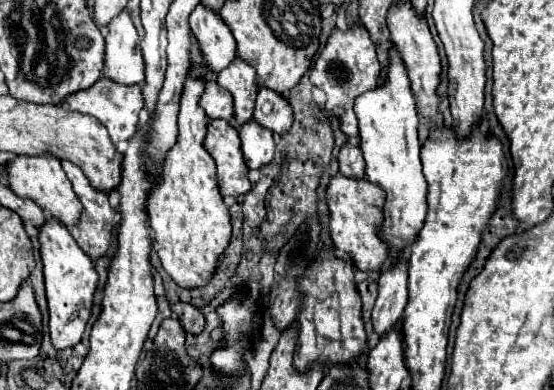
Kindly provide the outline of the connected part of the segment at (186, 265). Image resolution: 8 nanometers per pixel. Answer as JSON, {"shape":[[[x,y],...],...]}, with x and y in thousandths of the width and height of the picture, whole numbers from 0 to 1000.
{"shape":[[[339,197],[325,264],[325,346],[303,387],[292,428],[292,459],[267,500],[267,556],[285,623],[285,659],[307,715],[329,741],[354,741],[379,726],[390,679],[419,613],[415,541],[401,515],[390,464],[390,423],[379,392],[365,377],[372,351],[375,300],[357,269],[365,244],[365,197]]]}

